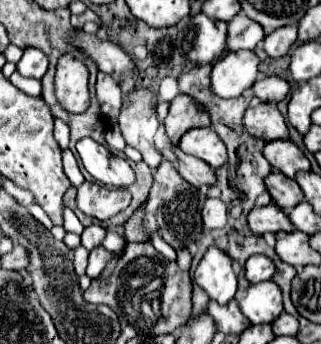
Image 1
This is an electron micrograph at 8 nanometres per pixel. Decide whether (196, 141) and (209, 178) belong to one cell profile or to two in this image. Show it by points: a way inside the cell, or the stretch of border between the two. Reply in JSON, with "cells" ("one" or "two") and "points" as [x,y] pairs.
{"cells":"two","points":[[178,146],[181,151],[202,159],[216,170]]}

